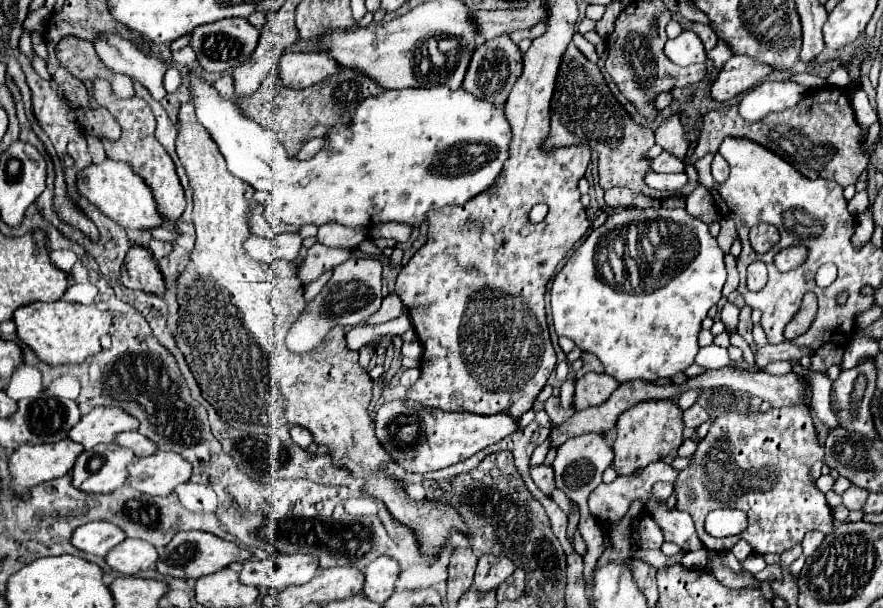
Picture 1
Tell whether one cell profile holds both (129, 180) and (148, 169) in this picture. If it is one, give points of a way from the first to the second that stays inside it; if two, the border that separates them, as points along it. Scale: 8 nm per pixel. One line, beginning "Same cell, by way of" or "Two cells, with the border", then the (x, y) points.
Two cells, with the border (109, 159), (127, 162), (132, 165), (134, 172), (137, 172), (146, 181), (146, 184), (150, 185), (160, 212), (173, 224)

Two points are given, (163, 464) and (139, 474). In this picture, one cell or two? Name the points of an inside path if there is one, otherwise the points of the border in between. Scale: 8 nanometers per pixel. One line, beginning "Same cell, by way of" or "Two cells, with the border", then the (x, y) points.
Same cell, by way of (148, 461)

